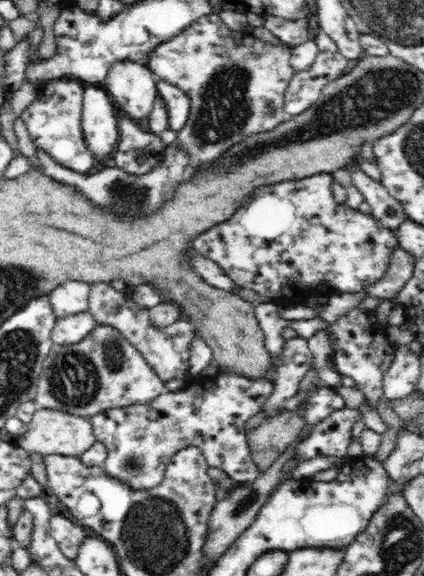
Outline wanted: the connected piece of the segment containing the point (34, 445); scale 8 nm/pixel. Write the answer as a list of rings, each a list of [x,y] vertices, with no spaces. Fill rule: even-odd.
[[[37,409],[33,414],[28,430],[19,437],[16,444],[34,455],[59,454],[63,457],[77,457],[96,442],[93,424],[86,417],[63,413],[55,409]]]

